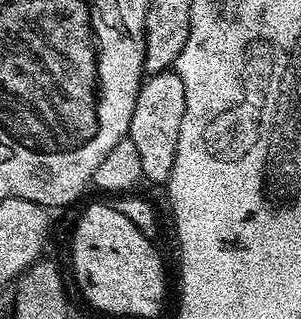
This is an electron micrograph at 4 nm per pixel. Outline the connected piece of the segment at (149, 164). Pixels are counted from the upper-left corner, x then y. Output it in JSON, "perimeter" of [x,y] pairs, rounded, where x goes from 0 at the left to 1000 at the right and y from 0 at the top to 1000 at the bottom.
{"perimeter":[[[585,219],[532,223],[492,238],[472,257],[449,348],[435,354],[425,436],[462,476],[462,508],[475,517],[475,552],[508,574],[558,577],[568,555],[568,517],[581,517],[581,480],[595,455],[595,392],[615,351],[615,295],[608,254]]]}

